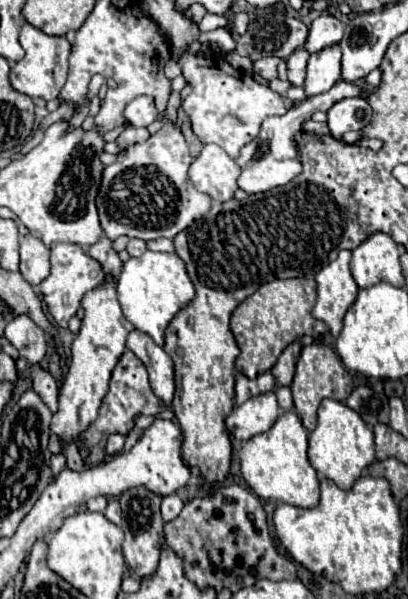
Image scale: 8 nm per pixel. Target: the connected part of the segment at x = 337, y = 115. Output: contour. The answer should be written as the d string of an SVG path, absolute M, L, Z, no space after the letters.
M348 97L334 103L326 115L332 135L342 137L346 131L358 131L366 127L372 117L372 107L364 97Z

